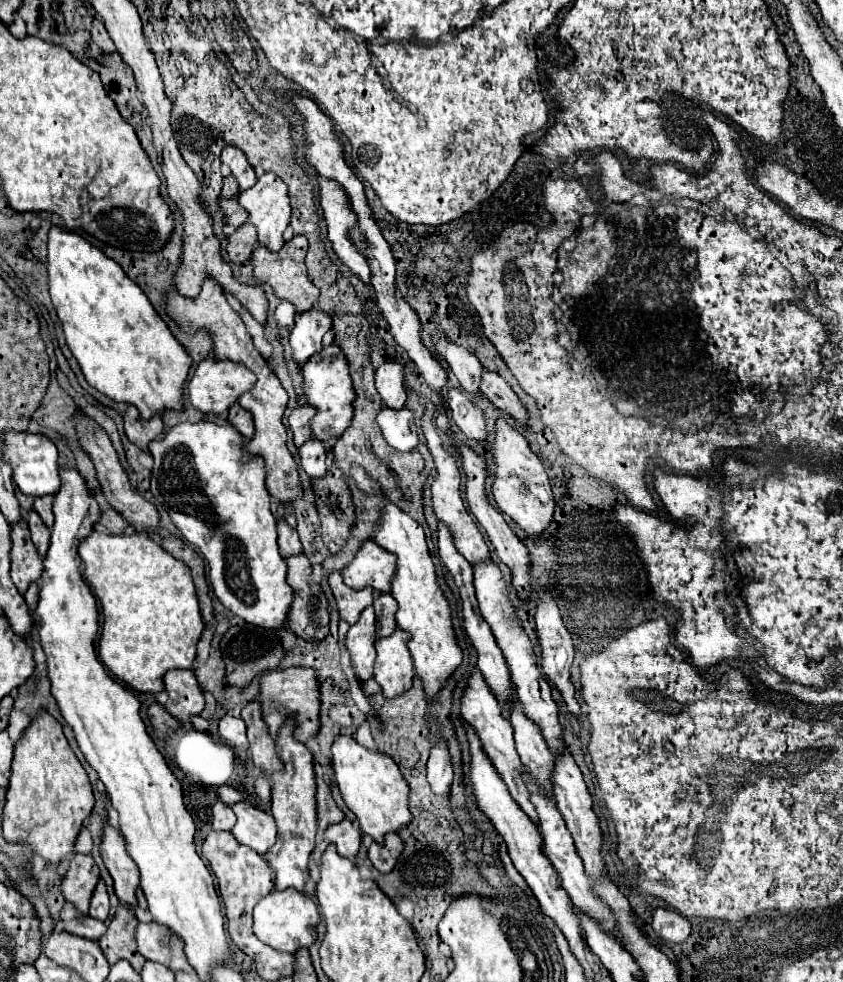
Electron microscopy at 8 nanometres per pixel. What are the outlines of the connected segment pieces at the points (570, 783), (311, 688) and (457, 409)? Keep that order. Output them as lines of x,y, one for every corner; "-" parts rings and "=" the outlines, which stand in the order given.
564,753
564,757
556,757
556,769
552,775
552,783
554,783
554,801
558,805
558,811
562,813
572,839
576,843
576,851
584,863
584,869
590,877
608,877
608,869
606,863
602,859
602,829
600,829
600,819
592,809
592,795
586,789
586,783
582,779
582,773
578,769
578,765
574,763
570,753
=
290,667
284,671
272,671
272,673
264,675
258,699
262,703
262,713
264,713
264,719
270,727
272,737
278,735
278,727
282,727
288,713
298,723
296,733
294,733
294,737
298,741
306,743
308,739
318,735
318,729
320,729
320,681
318,681
316,669
312,669
312,667
=
462,389
448,391
448,407
452,411
452,421
460,427
460,431
478,443
488,439
488,429
482,411
470,401
470,397

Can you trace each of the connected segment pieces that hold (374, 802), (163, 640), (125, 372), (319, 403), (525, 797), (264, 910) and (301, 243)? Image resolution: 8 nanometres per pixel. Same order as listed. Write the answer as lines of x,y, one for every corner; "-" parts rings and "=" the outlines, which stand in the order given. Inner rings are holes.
342,735
334,741
332,755
334,755
332,769
336,773
336,783
340,787
346,807
356,815
362,833
370,835
376,841
370,845
368,857
380,873
390,873
404,849
404,843
396,835
396,831
400,827
406,827
412,821
412,813
408,807
410,787
392,757
378,753
378,751
370,751
370,749
358,745
348,735
-
384,835
386,835
386,843
382,845
=
94,531
80,543
80,557
84,561
84,577
94,595
102,603
106,617
98,643
102,663
126,685
140,693
158,693
164,689
164,673
170,669
190,669
196,659
196,643
204,631
202,615
198,609
196,591
192,585
190,569
182,561
166,553
144,533
134,535
108,535
=
52,227
48,233
48,279
52,303
62,321
66,343
78,359
86,381
94,389
108,395
112,401
134,405
142,419
150,419
154,413
162,413
166,409
184,409
182,387
188,377
192,357
170,333
166,321
152,307
144,291
126,277
116,261
106,257
98,247
90,245
82,235
62,227
=
332,343
330,347
324,347
322,353
316,353
314,357
310,357
310,361
306,361
306,365
302,367
302,375
304,375
304,391
308,397
308,403
316,407
318,411
312,421
314,437
324,443
328,443
330,439
332,441
338,439
352,421
352,415
354,415
352,403
356,397
346,355
336,343
=
474,671
474,675
468,681
468,689
464,691
462,717
468,725
472,725
474,733
478,733
478,739
482,741
484,753
490,757
490,763
494,765
494,769
498,769
498,775
502,777
502,781
506,781
510,795
514,797
514,801
518,801
518,807
532,821
538,821
538,813
534,813
534,805
530,805
530,793
526,793
526,785
522,785
524,765
522,765
522,761
518,761
518,751
514,749
514,735
512,735
512,729
510,729
510,721
506,721
502,717
502,709
500,709
496,697
492,695
492,691
488,689
480,671
=
296,889
272,891
254,907
254,935
278,951
296,953
302,947
310,947
318,937
318,925
320,913
316,903
=
296,235
290,241
286,241
284,247
280,251
276,251
276,253
266,249
266,247
256,247
254,253
252,253
254,279
270,283
274,293
276,293
276,297
290,301
298,311
306,311
306,309
316,307
316,301
318,301
318,295
320,295
318,287
308,277
308,269
306,269
306,263
304,263
306,251
308,251
306,237

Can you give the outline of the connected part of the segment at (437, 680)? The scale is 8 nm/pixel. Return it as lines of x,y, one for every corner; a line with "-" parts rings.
386,503
382,511
382,525
374,531
374,541
386,551
398,557
398,571
392,581
392,597
398,601
400,609
396,613
398,627
410,633
408,649
414,659
416,675
424,685
424,695
428,701
438,701
440,689
452,677
452,673
462,665
464,653
456,641
452,627
450,603
438,585
436,569
428,553
424,529
410,515
400,511
396,505

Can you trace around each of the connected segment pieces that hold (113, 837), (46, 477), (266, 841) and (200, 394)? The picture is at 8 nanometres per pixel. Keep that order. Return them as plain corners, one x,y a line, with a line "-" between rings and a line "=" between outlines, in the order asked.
108,821
104,825
104,839
100,845
100,855
104,859
106,869
110,871
114,879
114,889
120,899
120,903
128,905
130,909
136,909
136,887
140,885
140,873
136,863
130,859
126,851
124,837
114,821
=
6,431
2,435
4,441
4,461
12,467
12,479
18,485
18,489
24,495
32,497
44,497
44,495
54,495
60,487
60,475
58,475
58,451
56,445
48,439
42,437
42,445
32,449
24,443
26,433
16,433
16,431
=
244,801
236,803
232,809
238,817
238,823
232,829
232,835
244,845
264,855
274,845
274,837
276,837
274,817
=
208,357
198,365
196,373
192,375
192,379
188,383
190,403
196,409
200,409
202,413
228,411
230,405
234,405
242,393
246,393
254,387
254,381
256,381
254,373
250,369
246,369
244,365
238,365
234,361
218,361
216,357

